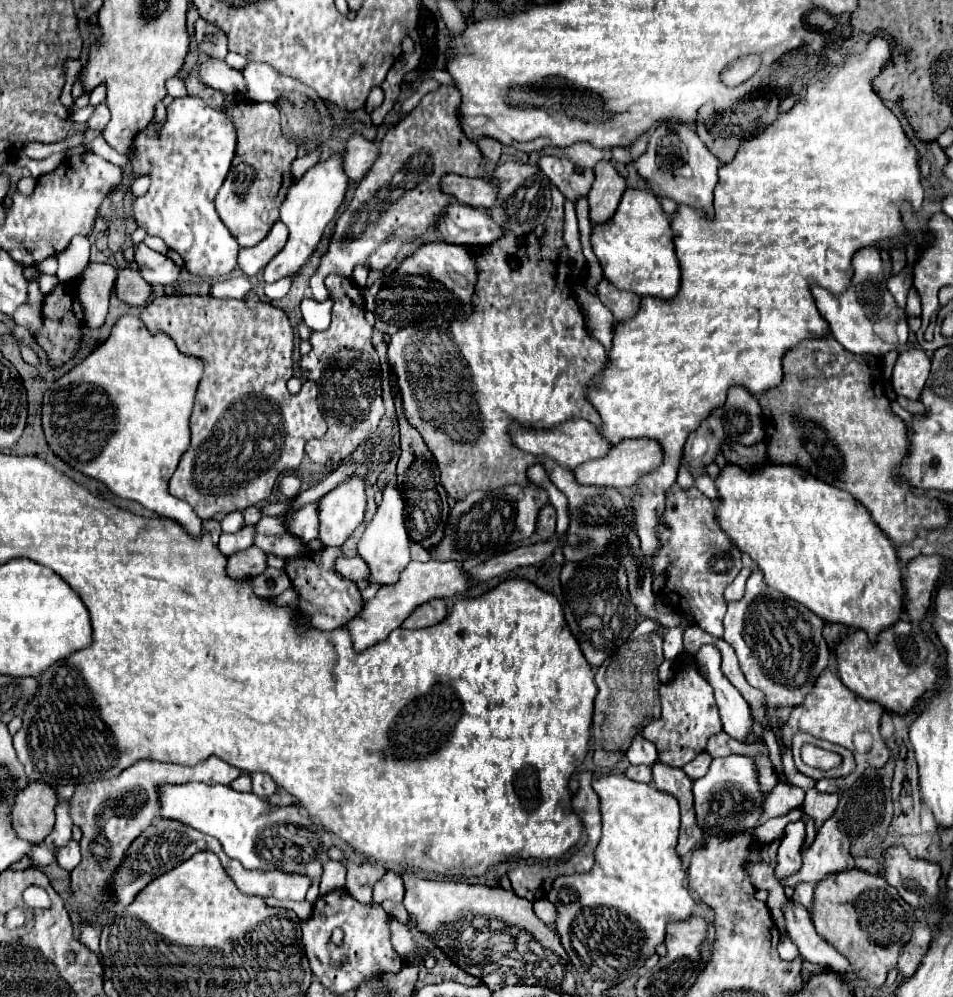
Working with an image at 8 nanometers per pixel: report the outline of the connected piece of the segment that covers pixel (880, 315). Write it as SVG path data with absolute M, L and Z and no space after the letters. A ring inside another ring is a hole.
M863 247L853 257L853 275L851 285L845 293L835 295L829 289L813 285L813 297L819 313L829 323L831 335L851 353L873 353L885 355L891 349L897 349L907 343L909 327L905 311L895 303L887 291L887 275L879 257L877 247Z

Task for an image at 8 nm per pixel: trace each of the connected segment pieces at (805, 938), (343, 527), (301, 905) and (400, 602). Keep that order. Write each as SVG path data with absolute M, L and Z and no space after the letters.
M789 899L789 903L783 907L783 917L787 935L799 947L803 959L823 969L833 969L841 975L847 971L849 961L843 955L835 953L835 949L831 949L831 945L827 945L827 941L823 941L823 937L815 933L809 911L803 905L797 905L793 899Z
M347 479L319 499L319 541L325 547L341 547L363 521L367 497L363 479Z
M265 899L269 905L281 905L281 907L287 907L287 909L293 909L297 913L297 917L301 921L307 921L307 917L311 917L311 909L313 909L313 903L311 901L277 901L277 899Z
M411 561L403 573L401 579L395 585L383 585L377 595L371 601L365 601L363 609L349 621L345 623L345 627L351 633L353 639L353 647L355 651L365 651L367 647L383 641L393 629L401 627L401 623L405 621L405 617L411 615L411 611L431 599L445 599L445 597L453 597L459 593L465 593L467 587L471 585L469 577L463 573L463 569L455 563L455 561L427 561L427 563L419 563L419 561Z

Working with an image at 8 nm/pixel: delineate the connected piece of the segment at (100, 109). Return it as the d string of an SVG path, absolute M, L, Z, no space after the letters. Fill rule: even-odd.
M99 103L95 107L95 111L93 111L93 115L87 119L85 129L97 129L97 131L101 131L107 125L107 121L109 121L109 109L107 109L107 105Z

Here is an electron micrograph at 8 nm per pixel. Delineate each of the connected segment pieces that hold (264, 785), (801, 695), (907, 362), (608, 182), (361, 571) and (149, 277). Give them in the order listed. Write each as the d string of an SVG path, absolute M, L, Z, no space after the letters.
M253 773L251 777L253 777L253 793L257 797L267 799L267 797L271 797L277 791L275 781L267 773Z
M759 569L751 571L745 597L727 605L723 623L725 641L735 649L747 683L767 695L769 707L801 705L829 663L829 647L823 639L823 619L805 605L799 605L765 585Z
M921 349L903 351L893 369L893 389L897 395L919 399L931 371L931 359Z
M599 161L593 169L593 173L595 173L595 181L593 181L593 187L591 187L587 199L591 205L591 223L597 225L597 223L609 221L609 217L613 217L627 183L617 173L617 169L607 161Z
M339 555L339 557L335 559L335 569L337 569L343 577L347 577L347 579L351 579L351 581L363 581L363 579L367 579L367 575L369 575L367 563L365 563L361 557Z
M139 243L135 247L135 263L141 271L141 277L149 283L149 285L167 285L177 281L181 269L167 259L165 255L151 251L145 243Z

